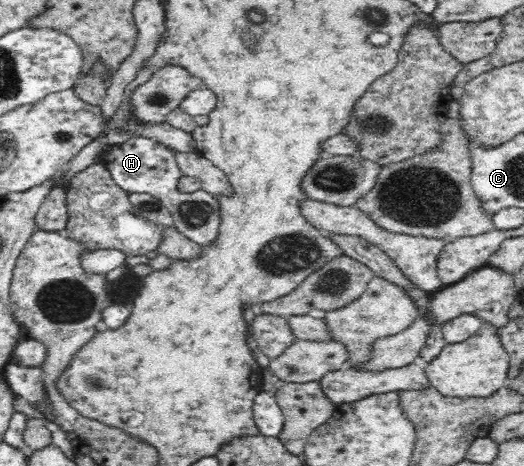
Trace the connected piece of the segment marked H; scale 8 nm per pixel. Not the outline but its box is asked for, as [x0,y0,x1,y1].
[103,137,221,245]

